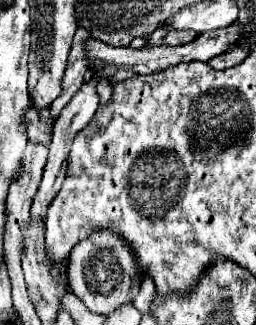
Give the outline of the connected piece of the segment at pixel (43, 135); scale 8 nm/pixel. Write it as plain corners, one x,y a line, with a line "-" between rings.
31,104
31,108
27,108
27,138
31,142
39,142
39,144
49,144
51,140
51,128
49,128
49,110
39,112
39,108
35,108

